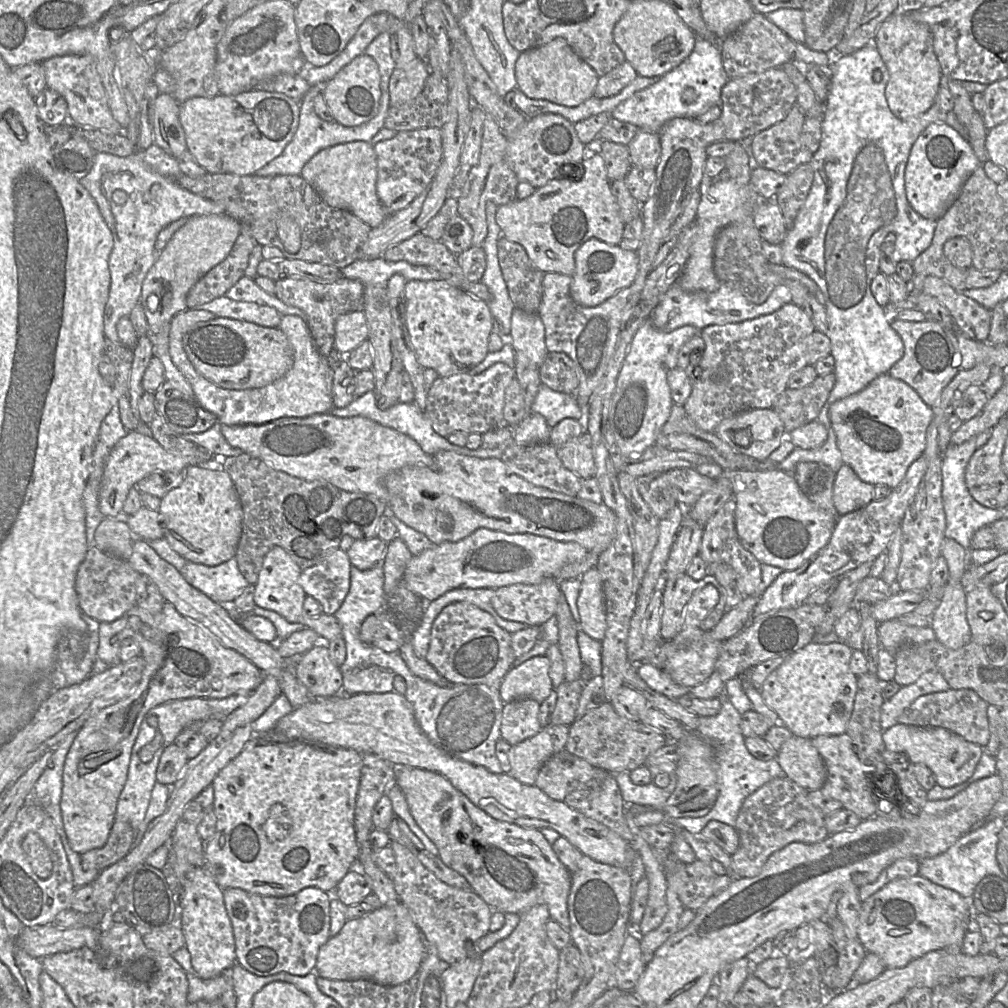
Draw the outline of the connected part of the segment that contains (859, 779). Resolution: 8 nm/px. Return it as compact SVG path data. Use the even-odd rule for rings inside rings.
M845 732L840 735L821 735L812 738L812 744L824 760L827 777L821 787L823 793L839 802L844 809L857 814L865 820L876 814L876 802L873 800L870 781L876 768L865 765L857 756L852 738Z

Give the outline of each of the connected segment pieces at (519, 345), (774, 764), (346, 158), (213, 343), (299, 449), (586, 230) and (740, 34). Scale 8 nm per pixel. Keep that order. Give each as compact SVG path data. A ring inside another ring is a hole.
M514 308L509 340L515 352L522 352L537 367L541 366L548 351L545 344L545 327L538 313L527 313Z
M734 678L727 681L724 693L718 698L721 701L719 713L714 716L699 716L699 724L696 731L712 746L714 751L718 785L718 797L715 805L703 817L667 819L666 822L663 822L676 829L684 828L696 836L701 835L702 830L710 821L719 821L734 827L739 810L749 795L770 780L785 777L785 773L777 758L768 761L759 760L752 756L745 746L745 737L740 727L740 714L752 710L753 706L743 689L742 680Z
M354 141L325 148L304 165L301 176L329 206L349 211L371 228L389 216L377 196L377 157L370 142Z
M216 317L193 325L184 335L184 349L195 369L217 386L230 390L246 390L266 386L292 367L292 347L278 327Z
M321 413L308 417L282 417L261 425L221 425L221 432L231 446L241 449L244 453L260 458L276 470L304 480L324 480L339 489L348 492L370 494L384 502L387 502L388 498L387 489L385 487L385 477L388 474L407 466L434 466L434 457L424 452L418 443L410 436L390 427L383 426L364 416L338 417L331 413Z
M600 153L583 158L584 174L579 181L573 181L561 171L563 176L554 178L525 199L497 206L496 222L502 235L510 241L520 244L529 259L543 273L557 272L572 276L575 270L574 254L588 239L597 238L610 245L618 245L624 231L624 222L620 217L619 207L611 191L611 182L606 173L604 159Z
M755 12L738 30L720 42L720 51L727 76L734 79L771 68L781 68L794 60L795 44L765 14Z

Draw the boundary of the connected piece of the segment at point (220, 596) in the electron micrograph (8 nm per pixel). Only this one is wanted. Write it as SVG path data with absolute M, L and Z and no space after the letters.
M235 557L217 566L186 562L180 572L190 585L224 606L232 606L233 601L250 585L240 572Z

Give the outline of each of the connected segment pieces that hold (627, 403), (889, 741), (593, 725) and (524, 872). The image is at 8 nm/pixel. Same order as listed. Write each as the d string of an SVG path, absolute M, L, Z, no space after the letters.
M650 319L635 333L619 372L609 409L608 426L614 435L617 452L634 456L655 445L674 405L668 375L677 367L682 346L699 333L700 330L692 325L666 333L657 329Z
M896 724L882 734L886 750L899 753L912 764L923 764L934 774L936 784L950 788L969 779L984 752L984 748L941 727L919 727Z
M605 702L575 720L569 728L565 750L614 775L644 766L648 756L667 743L668 738L658 730L619 716L613 706Z
M396 765L394 771L394 782L403 791L416 823L437 847L441 861L462 875L473 892L492 910L520 915L533 906L544 904L548 908L550 919L569 930L567 899L571 876L538 829L524 828L494 819L475 806L440 774L407 765Z

